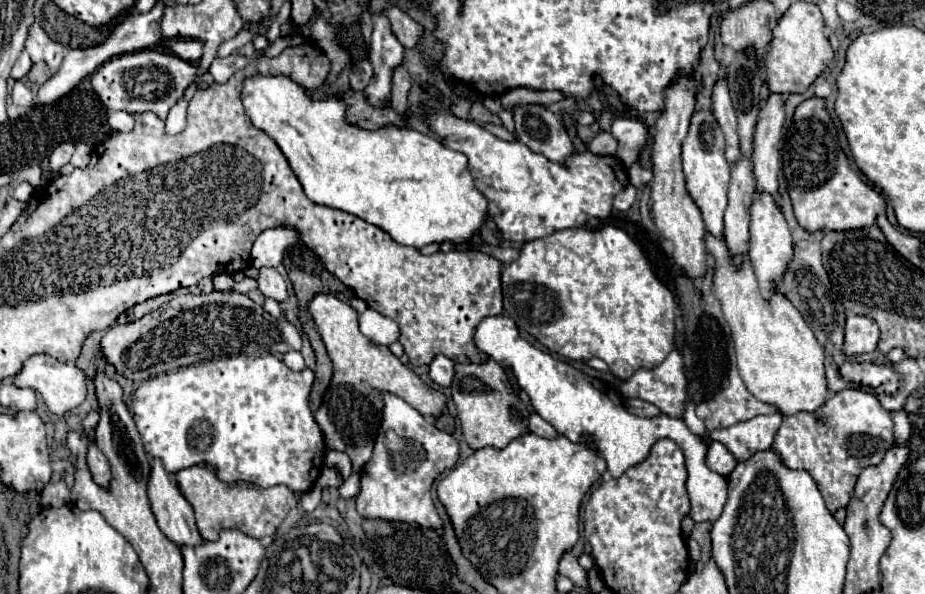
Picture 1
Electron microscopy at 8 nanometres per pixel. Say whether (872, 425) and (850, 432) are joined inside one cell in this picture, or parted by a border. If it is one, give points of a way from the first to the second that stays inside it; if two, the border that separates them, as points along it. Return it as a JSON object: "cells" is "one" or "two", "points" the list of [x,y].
{"cells":"one","points":[[858,420]]}

